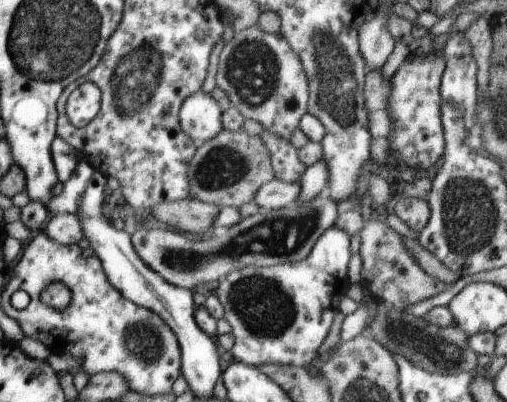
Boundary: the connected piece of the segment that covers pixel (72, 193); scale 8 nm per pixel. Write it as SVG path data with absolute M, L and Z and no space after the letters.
M87 160L79 161L76 171L64 184L63 192L59 196L53 196L49 201L47 206L49 216L65 213L75 215L79 210L87 183L91 180L94 172L94 168Z

